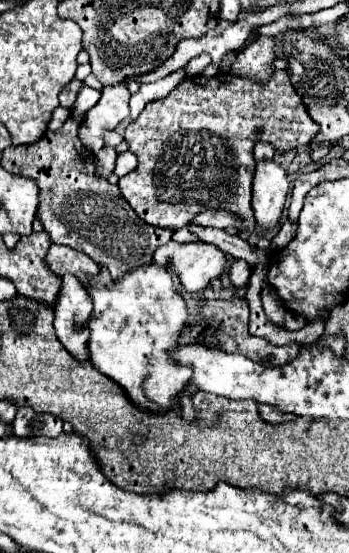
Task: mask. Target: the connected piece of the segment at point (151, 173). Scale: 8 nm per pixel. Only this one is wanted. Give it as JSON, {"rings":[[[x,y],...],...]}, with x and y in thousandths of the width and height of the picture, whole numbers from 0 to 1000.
{"rings":[[[799,127],[771,148],[713,148],[708,141],[679,141],[668,134],[622,137],[553,137],[530,141],[501,163],[473,177],[427,184],[398,213],[358,231],[358,257],[370,271],[393,282],[398,297],[381,311],[341,325],[341,340],[370,373],[393,383],[404,398],[456,412],[524,412],[576,380],[650,380],[702,394],[702,409],[679,412],[679,427],[708,434],[731,420],[731,394],[719,380],[719,325],[731,315],[725,268],[736,257],[771,257],[794,275],[851,271],[880,264],[914,228],[885,213],[857,170],[828,148],[828,134]]]}

